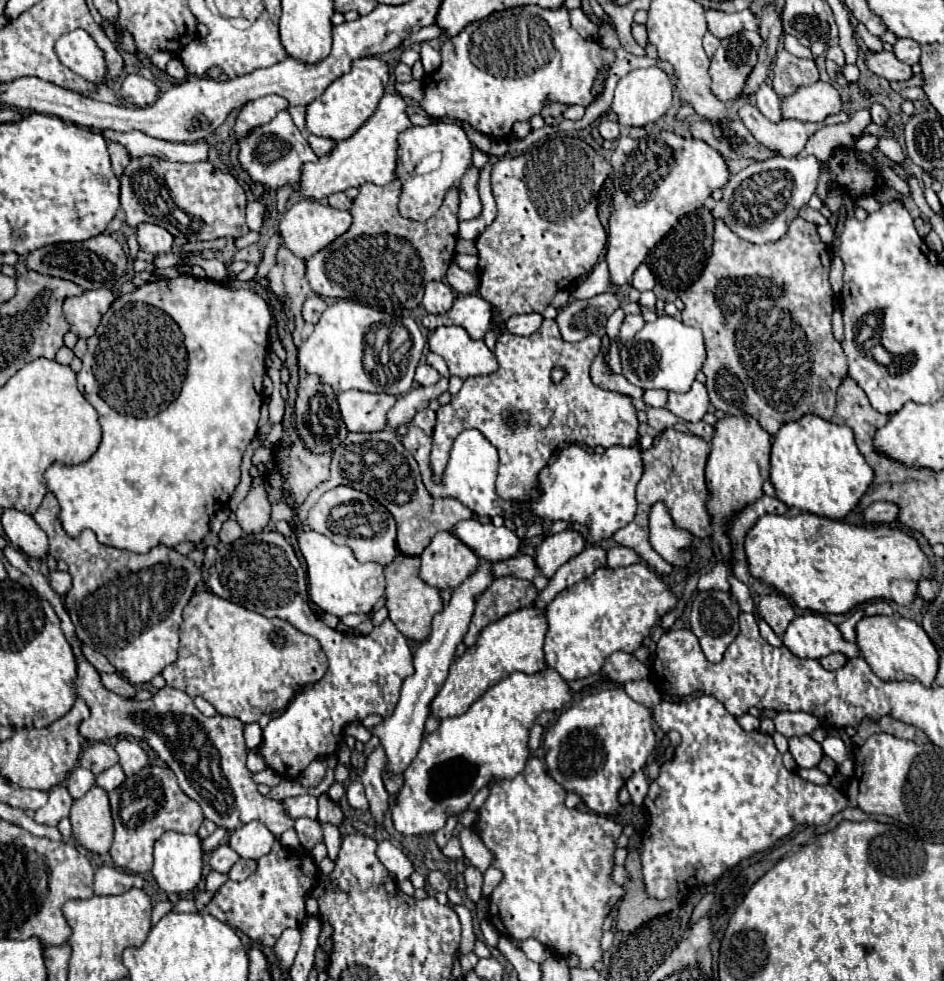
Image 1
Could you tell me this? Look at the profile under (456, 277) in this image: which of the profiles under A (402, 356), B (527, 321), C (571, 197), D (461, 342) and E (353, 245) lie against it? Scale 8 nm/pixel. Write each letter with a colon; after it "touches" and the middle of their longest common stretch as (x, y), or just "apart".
A: apart
B: apart
C: touches (478, 281)
D: apart
E: touches (448, 268)

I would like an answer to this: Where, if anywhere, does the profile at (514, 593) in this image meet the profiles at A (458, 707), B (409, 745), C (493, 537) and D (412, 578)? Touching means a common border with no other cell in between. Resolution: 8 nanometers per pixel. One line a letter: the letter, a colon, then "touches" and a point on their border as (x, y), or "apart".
A: touches (497, 620)
B: touches (474, 609)
C: apart
D: apart

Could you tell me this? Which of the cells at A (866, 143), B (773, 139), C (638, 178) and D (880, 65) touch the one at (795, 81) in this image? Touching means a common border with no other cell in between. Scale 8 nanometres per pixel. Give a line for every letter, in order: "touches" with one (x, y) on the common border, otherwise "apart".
A: apart
B: apart
C: apart
D: apart

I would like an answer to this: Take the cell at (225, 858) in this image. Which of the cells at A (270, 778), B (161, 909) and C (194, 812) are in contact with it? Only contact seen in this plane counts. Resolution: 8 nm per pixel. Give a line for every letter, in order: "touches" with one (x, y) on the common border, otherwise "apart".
A: apart
B: apart
C: apart

